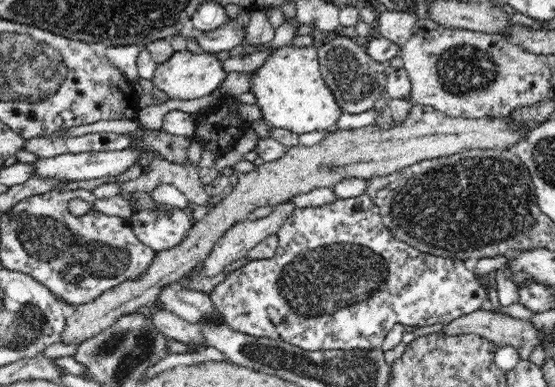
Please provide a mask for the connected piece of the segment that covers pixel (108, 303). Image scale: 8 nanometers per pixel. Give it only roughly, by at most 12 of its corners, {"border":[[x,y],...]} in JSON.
{"border":[[408,116],[329,132],[238,173],[182,242],[66,318],[78,345],[148,307],[260,206],[423,160],[513,149],[507,117]]}

